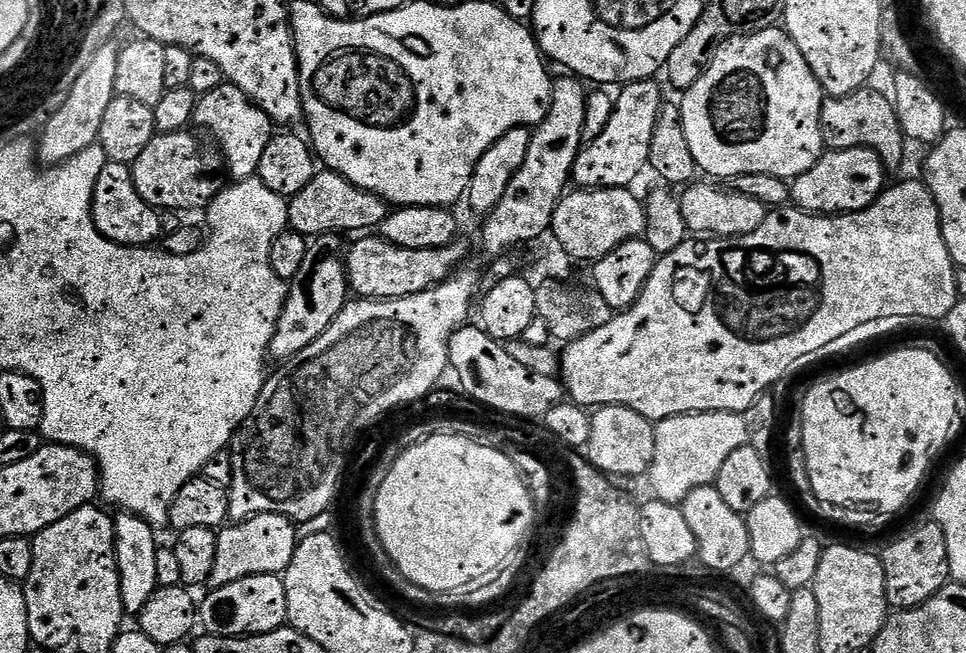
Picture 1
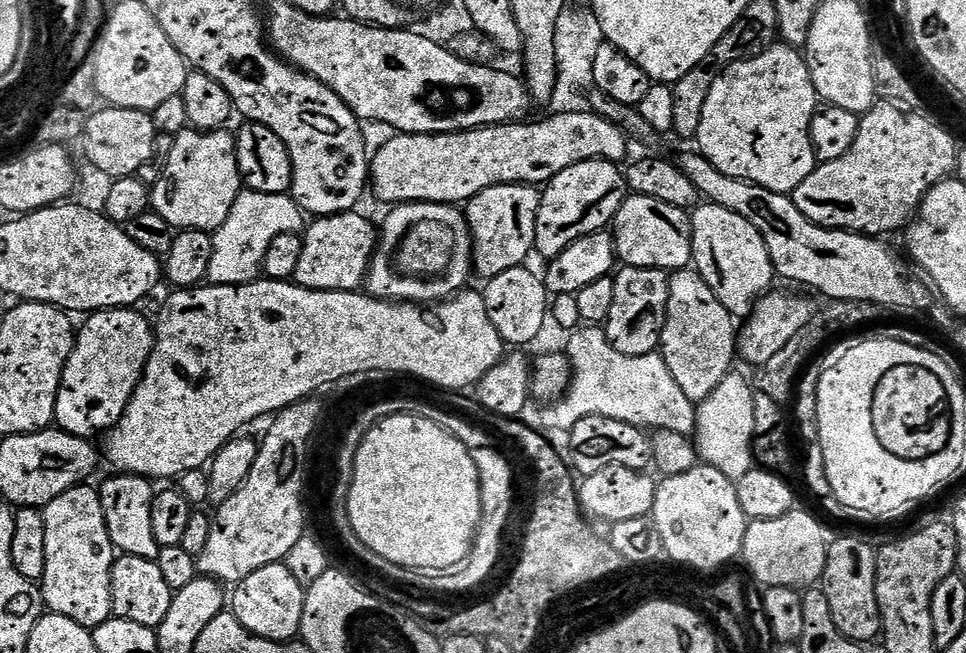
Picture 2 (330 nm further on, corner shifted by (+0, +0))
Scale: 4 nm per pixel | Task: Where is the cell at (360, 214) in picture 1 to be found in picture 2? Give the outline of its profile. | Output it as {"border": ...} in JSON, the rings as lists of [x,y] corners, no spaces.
{"border":[[[593,110],[578,113],[558,113],[549,115],[549,117],[549,120],[540,120],[537,124],[532,124],[533,122],[521,122],[519,124],[492,124],[489,128],[471,128],[465,132],[439,132],[438,134],[410,134],[409,132],[402,132],[389,135],[389,140],[386,141],[377,152],[375,149],[374,155],[370,160],[371,195],[373,192],[382,203],[388,204],[387,206],[395,206],[397,204],[450,204],[453,206],[460,206],[465,202],[474,199],[478,194],[482,194],[482,190],[486,190],[490,186],[502,186],[503,184],[543,186],[558,174],[562,174],[562,170],[566,170],[566,166],[570,166],[571,164],[586,162],[587,160],[608,160],[612,164],[620,164],[629,159],[629,137],[625,135],[623,129],[620,128],[619,123],[617,123],[615,119],[613,121],[607,120],[606,117],[599,116],[599,114],[593,112]]]}

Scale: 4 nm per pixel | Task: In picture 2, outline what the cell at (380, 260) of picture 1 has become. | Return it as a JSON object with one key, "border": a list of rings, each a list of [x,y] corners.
{"border":[[[353,210],[333,216],[322,216],[313,219],[305,227],[302,233],[304,237],[302,258],[298,261],[298,270],[294,277],[295,283],[319,292],[355,292],[365,283],[368,267],[372,261],[372,256],[376,252],[378,228],[375,223],[372,225],[366,217],[359,216],[358,213],[359,211]]]}

